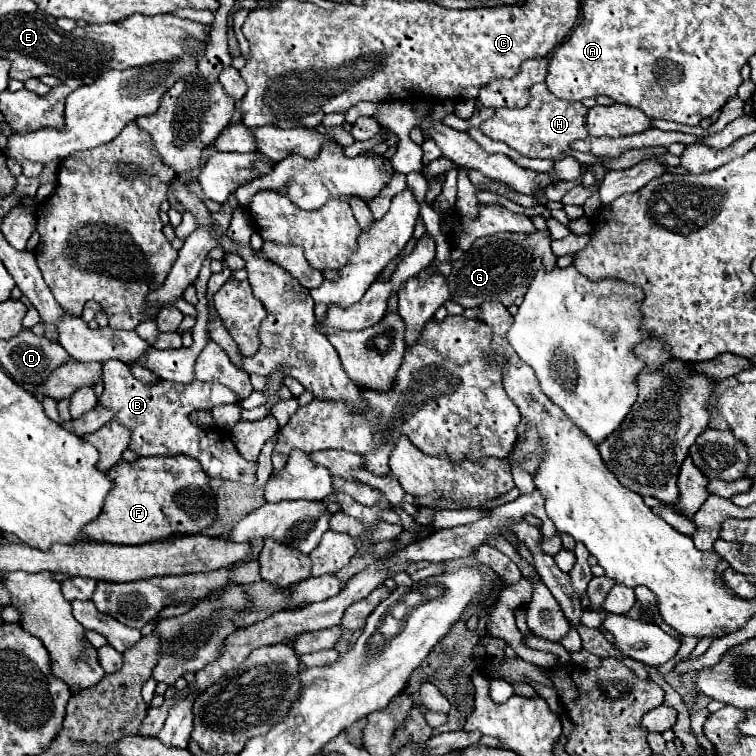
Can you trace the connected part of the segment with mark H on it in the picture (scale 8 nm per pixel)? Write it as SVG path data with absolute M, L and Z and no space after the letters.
M544 82L532 84L528 88L528 94L530 100L524 108L496 108L492 118L480 124L480 130L492 140L506 142L510 148L514 148L526 158L550 158L554 162L566 158L572 152L570 144L574 140L590 138L586 126L588 108L582 102L566 102L552 96Z

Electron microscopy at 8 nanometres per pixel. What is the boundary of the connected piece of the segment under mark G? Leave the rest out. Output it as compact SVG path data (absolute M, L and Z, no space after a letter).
M492 234L480 238L464 252L452 266L452 274L446 278L450 298L462 308L476 308L482 302L498 300L504 306L512 306L518 296L524 296L538 270L554 268L554 252L550 250L550 234Z

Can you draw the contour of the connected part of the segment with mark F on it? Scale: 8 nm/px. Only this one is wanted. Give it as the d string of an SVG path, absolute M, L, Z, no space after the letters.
M168 456L168 458L138 458L136 462L118 462L110 470L106 470L108 478L112 478L114 486L108 492L102 512L98 518L88 522L82 528L84 538L94 542L110 542L110 544L142 544L152 540L164 540L172 534L196 534L208 528L216 518L214 496L208 484L208 476L202 466L196 464L190 456Z

